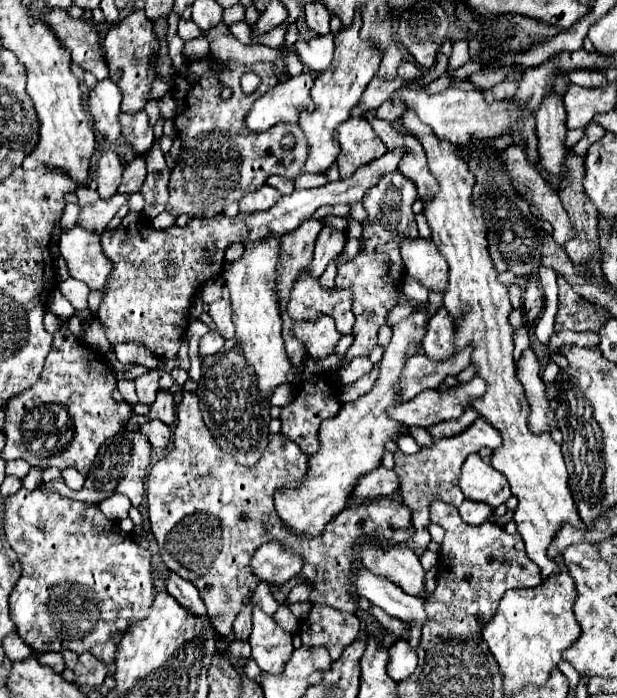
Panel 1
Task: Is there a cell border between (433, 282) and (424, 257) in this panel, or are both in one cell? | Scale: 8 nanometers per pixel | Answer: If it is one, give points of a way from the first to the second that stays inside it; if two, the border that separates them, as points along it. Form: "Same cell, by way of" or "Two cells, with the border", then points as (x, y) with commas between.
Same cell, by way of (425, 279)

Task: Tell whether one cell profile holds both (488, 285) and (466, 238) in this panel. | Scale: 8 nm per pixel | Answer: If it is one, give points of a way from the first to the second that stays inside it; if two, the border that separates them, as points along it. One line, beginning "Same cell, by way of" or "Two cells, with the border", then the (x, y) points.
Same cell, by way of (468, 267)

